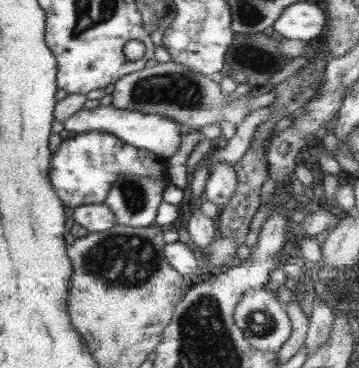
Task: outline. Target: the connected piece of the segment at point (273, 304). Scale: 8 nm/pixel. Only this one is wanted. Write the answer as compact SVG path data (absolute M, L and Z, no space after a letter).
M247 289L237 301L233 312L233 321L236 328L244 333L251 348L263 350L263 352L275 352L281 348L281 344L289 338L290 322L282 304L279 304L271 291L262 289Z

